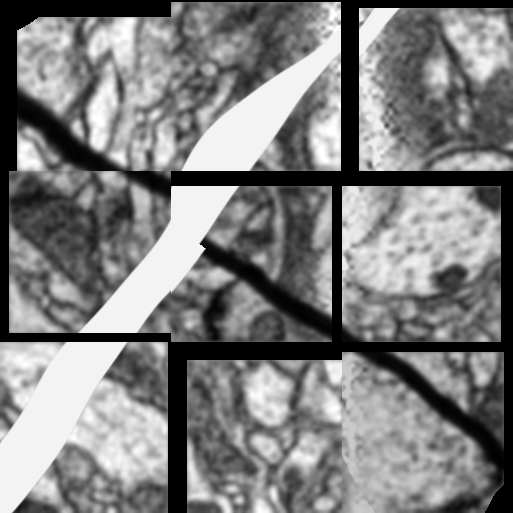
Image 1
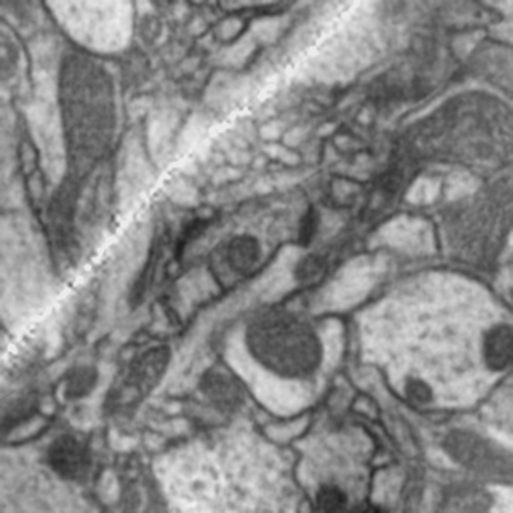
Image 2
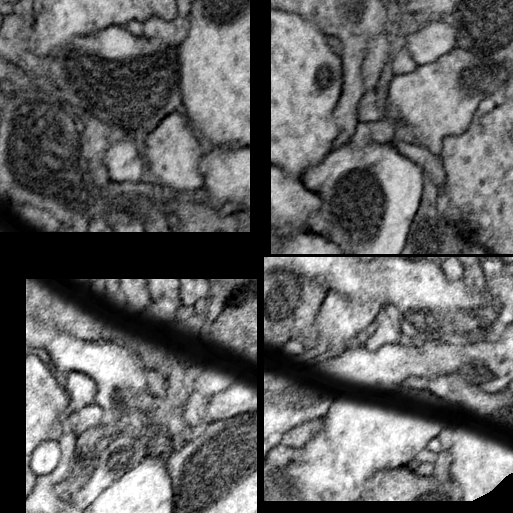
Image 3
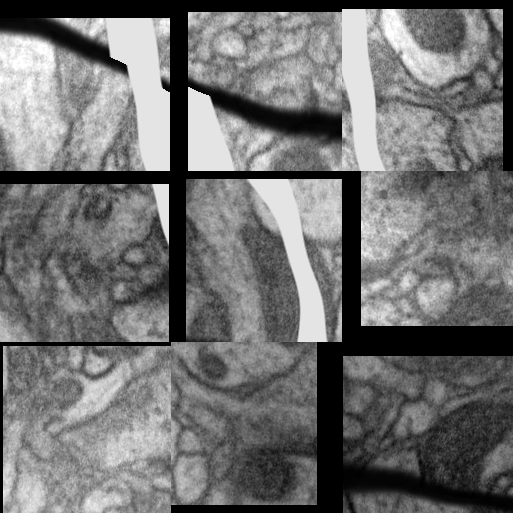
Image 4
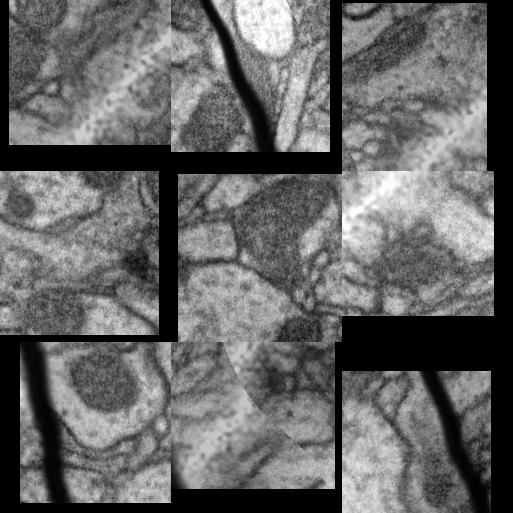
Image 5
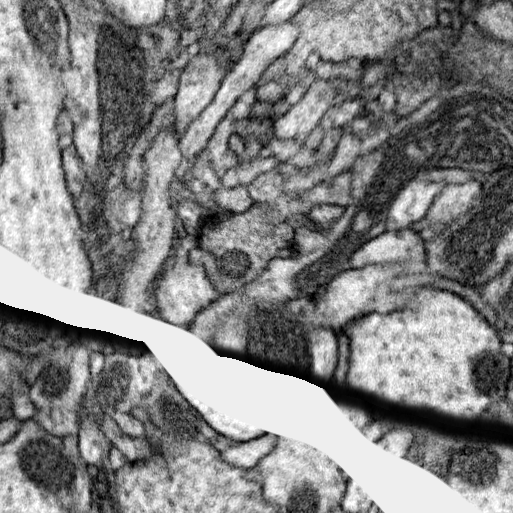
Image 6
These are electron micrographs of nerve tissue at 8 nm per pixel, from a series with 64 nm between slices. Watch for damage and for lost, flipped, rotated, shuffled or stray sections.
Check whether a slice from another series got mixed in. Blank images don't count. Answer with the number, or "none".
none

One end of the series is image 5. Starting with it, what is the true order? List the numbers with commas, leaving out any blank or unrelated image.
5, 4, 3, 2, 6, 1

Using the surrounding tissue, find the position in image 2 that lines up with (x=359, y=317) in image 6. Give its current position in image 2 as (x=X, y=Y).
(x=367, y=302)

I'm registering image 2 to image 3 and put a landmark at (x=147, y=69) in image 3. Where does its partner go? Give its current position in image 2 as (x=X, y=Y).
(x=485, y=249)

